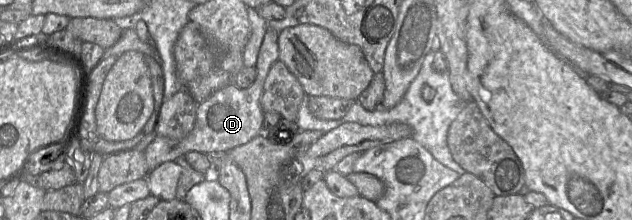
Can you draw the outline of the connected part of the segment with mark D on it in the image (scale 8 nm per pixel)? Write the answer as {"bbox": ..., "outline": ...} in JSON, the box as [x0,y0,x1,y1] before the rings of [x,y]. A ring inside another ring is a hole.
{"bbox":[144,28,279,173],"outline":[[[268,28],[256,62],[256,78],[251,86],[240,89],[229,84],[198,104],[193,130],[183,139],[174,140],[157,136],[144,151],[148,173],[162,163],[175,161],[190,151],[205,154],[227,153],[263,133],[264,111],[260,105],[263,87],[272,65],[279,60],[278,34]]]}

